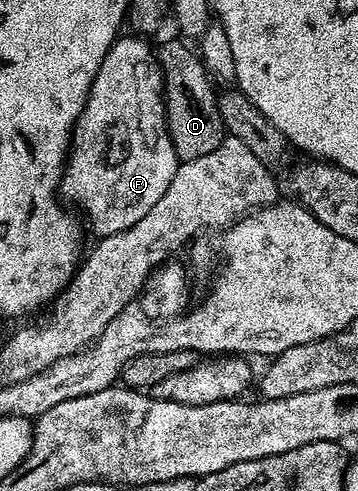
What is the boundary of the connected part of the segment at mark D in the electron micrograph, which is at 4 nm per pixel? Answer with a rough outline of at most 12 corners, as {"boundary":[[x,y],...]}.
{"boundary":[[182,38],[157,47],[179,160],[225,138],[219,96]]}

